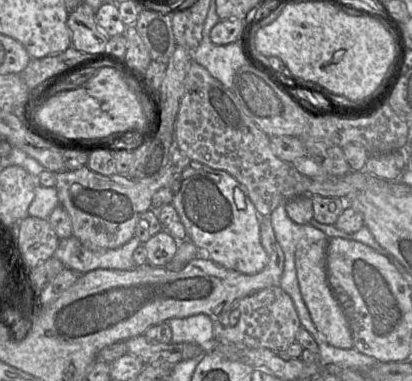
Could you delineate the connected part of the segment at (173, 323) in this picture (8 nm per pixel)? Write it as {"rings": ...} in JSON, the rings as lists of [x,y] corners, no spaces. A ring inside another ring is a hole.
{"rings":[[[205,314],[166,321],[172,331],[173,343],[210,344],[213,341],[213,321]]]}

